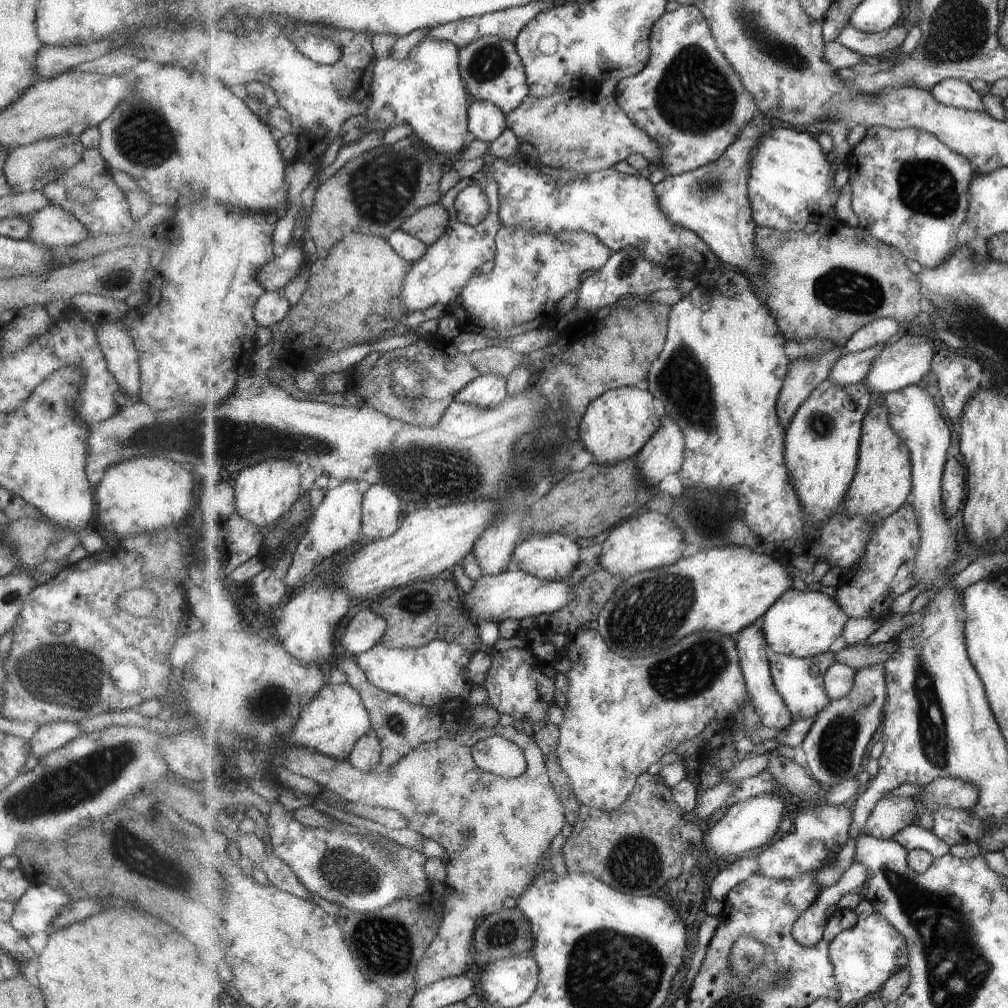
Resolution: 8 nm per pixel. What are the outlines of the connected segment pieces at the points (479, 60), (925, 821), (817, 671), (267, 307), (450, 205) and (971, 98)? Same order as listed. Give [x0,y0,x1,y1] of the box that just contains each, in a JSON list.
[[460,35,530,112],[914,777,979,831],[768,650,837,721],[254,290,291,330],[402,154,504,312],[933,79,986,111]]

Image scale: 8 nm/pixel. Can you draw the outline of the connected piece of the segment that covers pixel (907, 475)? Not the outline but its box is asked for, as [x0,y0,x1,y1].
[844,401,913,524]

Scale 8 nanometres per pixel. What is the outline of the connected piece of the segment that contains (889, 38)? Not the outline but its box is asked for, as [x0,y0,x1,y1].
[835,24,909,58]

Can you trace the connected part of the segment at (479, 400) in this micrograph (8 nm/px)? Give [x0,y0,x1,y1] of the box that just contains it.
[455,373,508,408]

